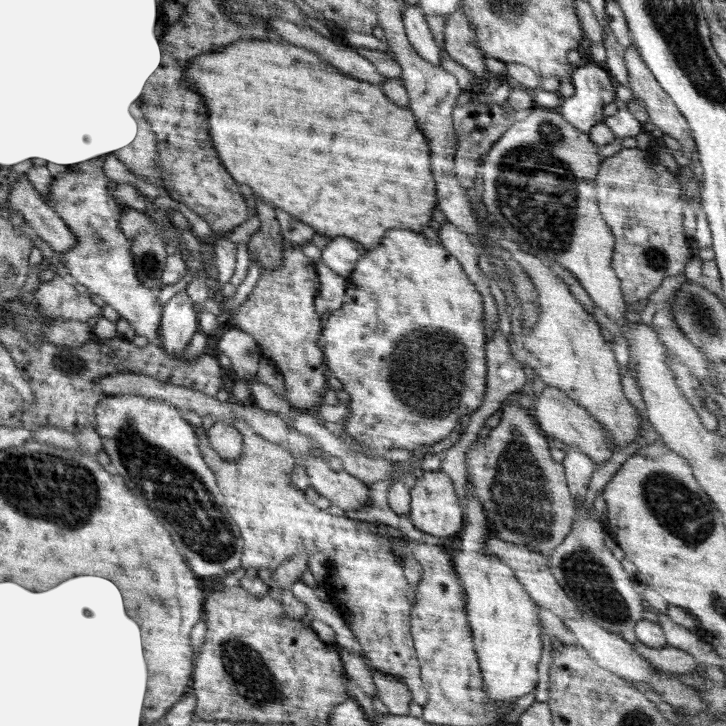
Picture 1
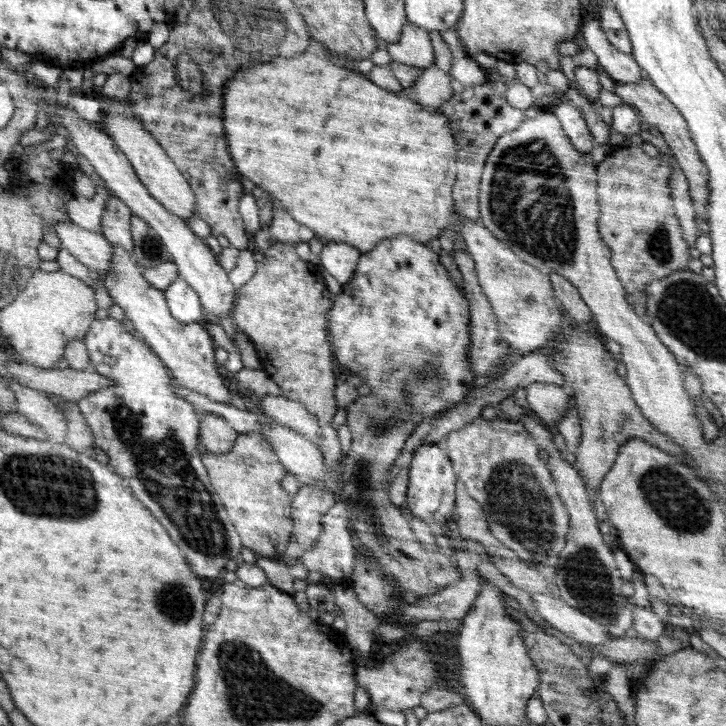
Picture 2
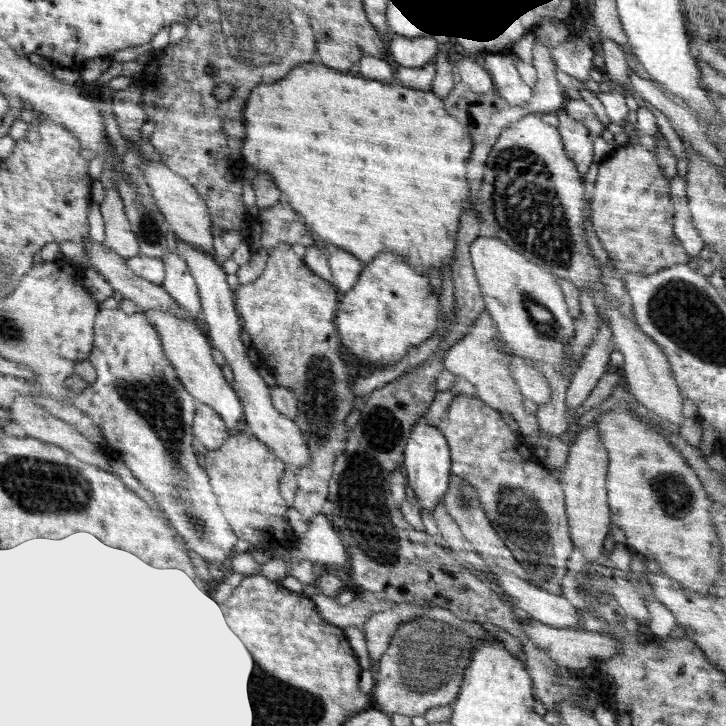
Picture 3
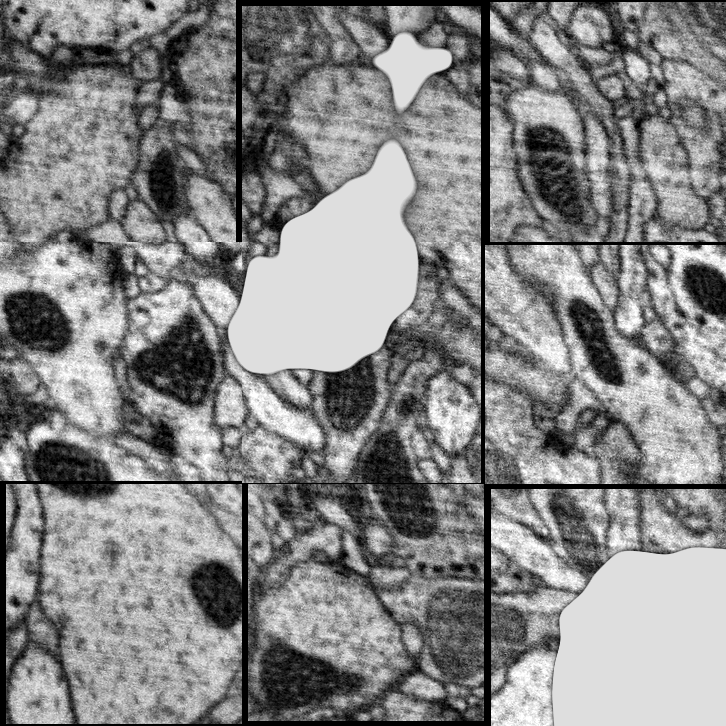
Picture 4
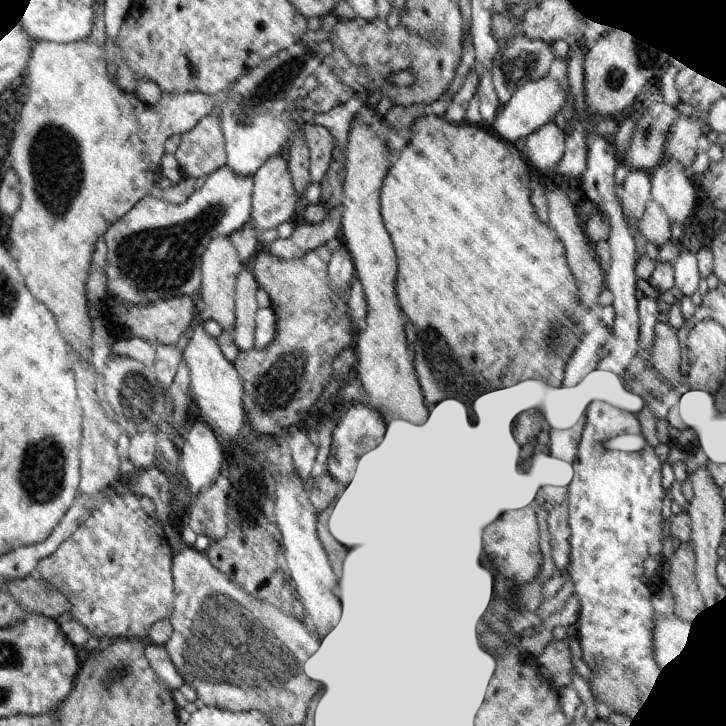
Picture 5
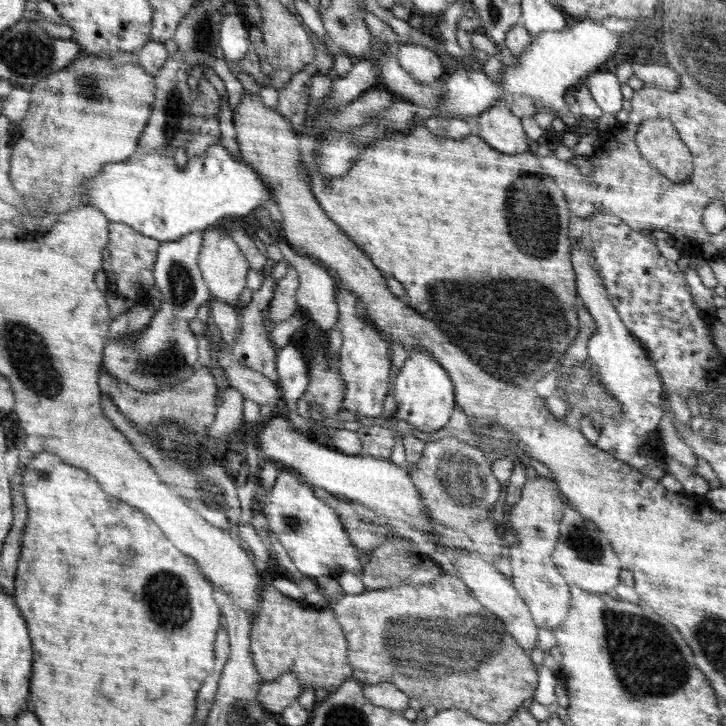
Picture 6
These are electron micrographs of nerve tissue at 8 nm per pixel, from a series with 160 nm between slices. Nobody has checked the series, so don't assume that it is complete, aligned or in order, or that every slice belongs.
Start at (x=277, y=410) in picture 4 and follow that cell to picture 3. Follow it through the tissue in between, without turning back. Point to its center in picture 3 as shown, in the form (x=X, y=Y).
(x=189, y=349)

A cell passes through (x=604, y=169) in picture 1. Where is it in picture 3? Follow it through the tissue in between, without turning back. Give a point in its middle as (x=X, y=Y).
(x=631, y=205)

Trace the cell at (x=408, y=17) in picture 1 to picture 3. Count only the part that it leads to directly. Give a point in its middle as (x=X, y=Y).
(x=416, y=53)

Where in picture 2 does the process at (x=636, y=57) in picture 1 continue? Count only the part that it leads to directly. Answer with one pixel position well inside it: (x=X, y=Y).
(x=656, y=109)

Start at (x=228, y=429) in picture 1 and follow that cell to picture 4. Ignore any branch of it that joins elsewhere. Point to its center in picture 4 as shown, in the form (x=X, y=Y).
(x=232, y=406)

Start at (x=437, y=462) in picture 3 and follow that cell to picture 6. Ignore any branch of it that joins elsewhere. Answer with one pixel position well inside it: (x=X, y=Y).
(x=425, y=396)

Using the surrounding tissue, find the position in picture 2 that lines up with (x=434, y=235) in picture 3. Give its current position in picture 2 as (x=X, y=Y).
(x=434, y=235)

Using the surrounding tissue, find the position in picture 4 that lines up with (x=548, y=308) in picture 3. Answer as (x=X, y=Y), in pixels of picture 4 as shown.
(x=574, y=284)

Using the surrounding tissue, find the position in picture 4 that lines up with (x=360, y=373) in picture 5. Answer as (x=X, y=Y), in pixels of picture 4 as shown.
(x=411, y=330)

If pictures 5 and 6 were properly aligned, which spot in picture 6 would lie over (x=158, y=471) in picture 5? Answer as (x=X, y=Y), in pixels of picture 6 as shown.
(x=271, y=545)

